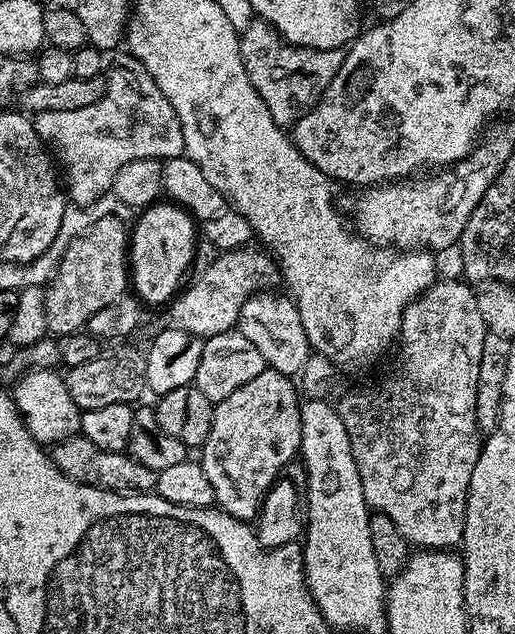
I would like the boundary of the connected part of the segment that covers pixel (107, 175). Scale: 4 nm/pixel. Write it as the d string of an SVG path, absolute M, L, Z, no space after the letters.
M129 52L122 53L116 53L115 63L106 67L103 95L95 104L72 108L70 112L41 112L33 118L37 136L53 155L65 179L66 197L76 206L94 207L94 202L110 191L117 172L121 172L121 168L133 160L184 157L185 140L181 136L181 120L177 120L177 112L173 112L173 104L165 100L165 92L161 92L161 88L157 88L157 80L145 72L141 60Z

